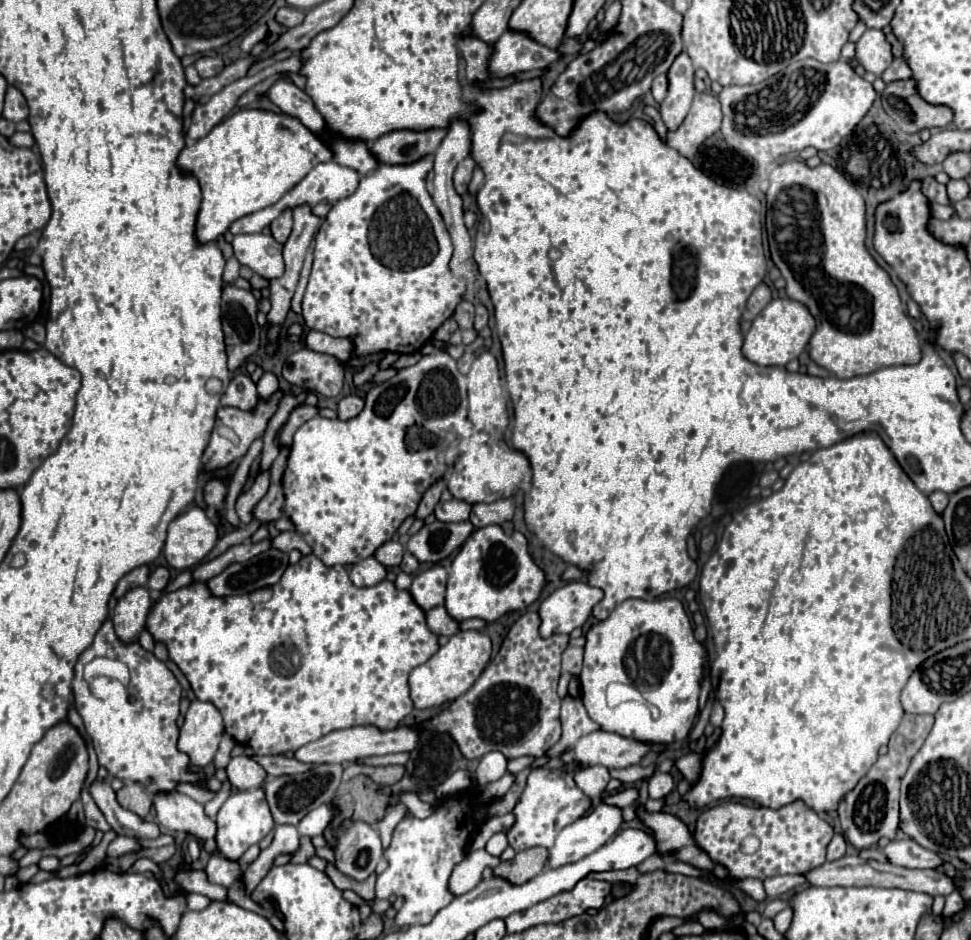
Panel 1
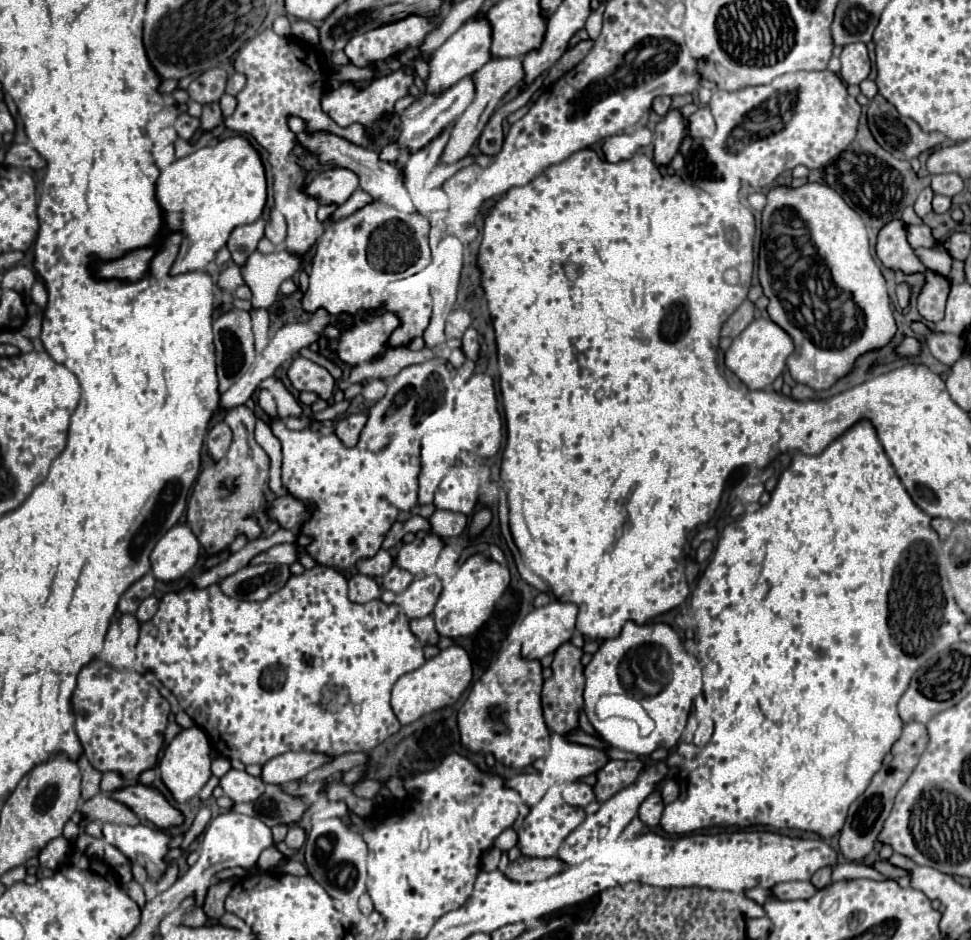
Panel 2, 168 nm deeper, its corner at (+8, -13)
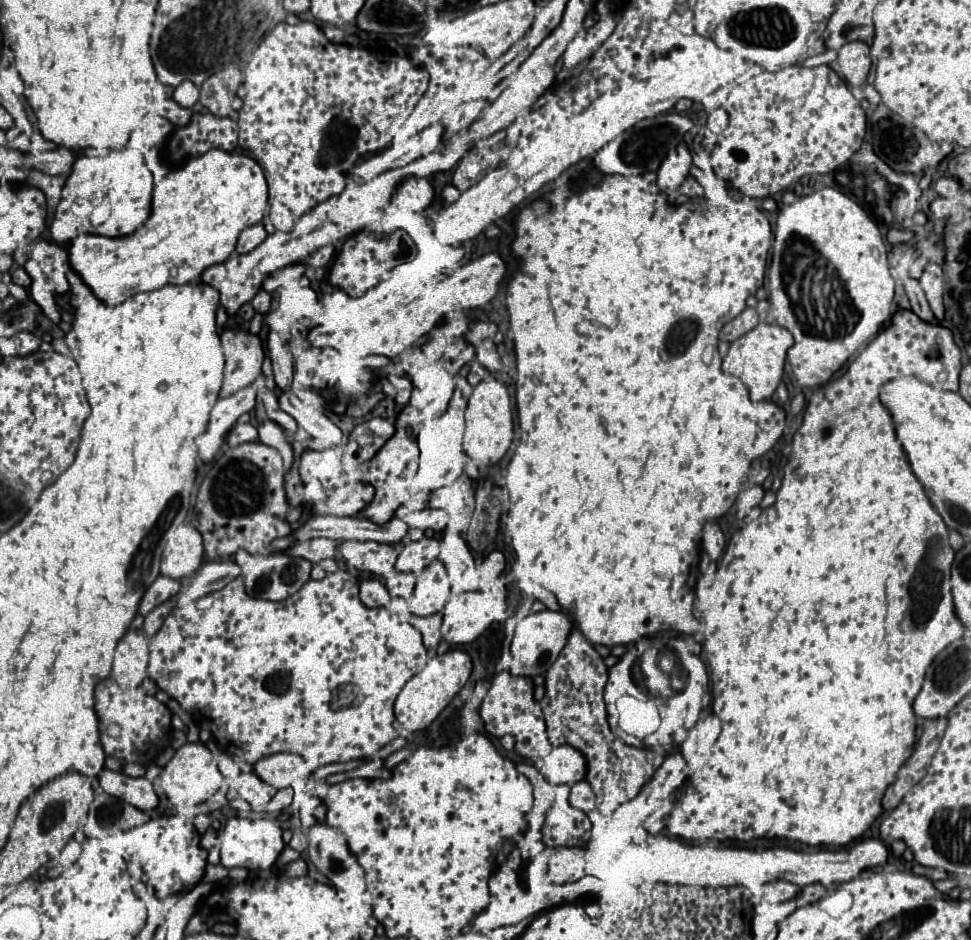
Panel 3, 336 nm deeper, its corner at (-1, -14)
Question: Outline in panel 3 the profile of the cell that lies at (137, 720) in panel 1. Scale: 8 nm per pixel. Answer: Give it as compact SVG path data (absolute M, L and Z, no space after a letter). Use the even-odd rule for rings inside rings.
M107 675L95 687L95 713L99 721L101 747L105 755L113 755L123 763L141 763L147 751L153 749L153 745L161 745L171 731L173 713L165 703L145 693L143 687L123 691L119 683L115 683L113 675Z

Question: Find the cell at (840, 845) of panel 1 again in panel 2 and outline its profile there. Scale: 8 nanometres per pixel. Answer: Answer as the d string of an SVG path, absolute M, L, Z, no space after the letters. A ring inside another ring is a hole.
M822 868L822 870L818 870L814 876L812 876L812 884L814 884L814 888L818 888L818 890L822 890L822 888L826 888L828 884L830 884L830 868Z

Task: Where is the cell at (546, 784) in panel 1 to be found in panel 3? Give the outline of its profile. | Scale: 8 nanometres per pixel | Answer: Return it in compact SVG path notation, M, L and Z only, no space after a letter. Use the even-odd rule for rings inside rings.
M559 787L555 801L547 811L543 827L543 843L547 847L583 847L591 837L587 813L571 807L567 793L567 787Z

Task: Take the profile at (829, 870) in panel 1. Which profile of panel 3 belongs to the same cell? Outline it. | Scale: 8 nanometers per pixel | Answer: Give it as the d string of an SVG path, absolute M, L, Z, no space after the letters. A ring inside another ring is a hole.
M773 881L765 887L765 899L769 903L783 903L783 901L791 901L795 899L795 895L799 895L799 887L795 887L795 883L787 883L787 881Z

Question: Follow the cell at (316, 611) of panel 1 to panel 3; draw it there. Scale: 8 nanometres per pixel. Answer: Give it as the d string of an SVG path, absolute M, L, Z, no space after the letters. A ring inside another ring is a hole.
M335 571L327 573L321 581L309 579L295 595L283 599L283 601L265 601L265 599L253 599L243 591L243 579L231 581L225 589L215 591L205 597L198 599L191 607L175 607L171 615L165 619L163 627L149 639L149 677L157 681L157 685L167 691L171 697L175 697L183 709L187 709L191 715L201 719L201 725L209 729L215 739L221 745L233 745L239 749L241 757L255 765L259 759L279 753L279 751L289 751L301 755L305 761L315 761L319 759L321 765L325 763L347 763L353 759L363 759L371 757L377 753L379 747L387 745L389 741L397 739L403 731L403 725L395 719L393 713L393 703L403 689L403 685L419 673L427 665L427 647L423 647L423 637L411 623L401 621L401 617L387 607L377 607L369 609L359 601L359 583L357 579L347 573L347 571Z

